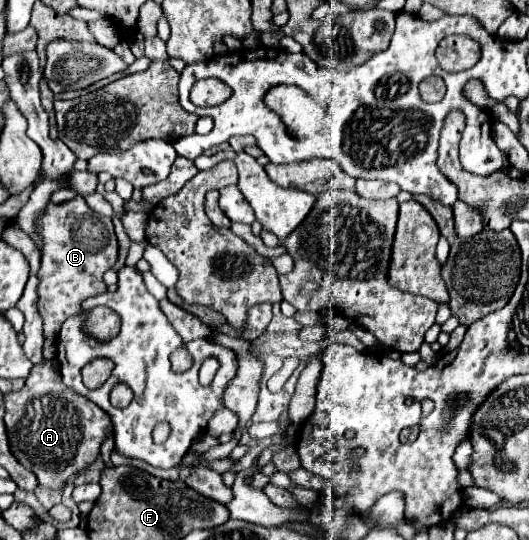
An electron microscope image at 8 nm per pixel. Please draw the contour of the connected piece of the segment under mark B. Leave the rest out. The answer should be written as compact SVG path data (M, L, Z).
M75 197L61 205L49 203L47 211L41 215L39 229L43 235L39 313L43 317L45 337L55 339L63 321L80 313L81 301L107 291L103 273L115 265L119 247L111 217L91 211L83 197Z

